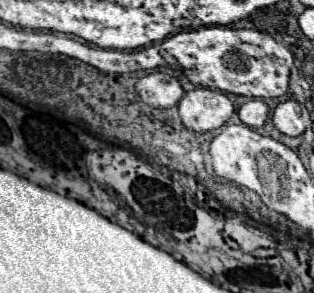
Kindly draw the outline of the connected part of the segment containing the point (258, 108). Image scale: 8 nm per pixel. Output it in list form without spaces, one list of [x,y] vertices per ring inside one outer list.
[[[248,100],[246,104],[240,106],[238,110],[238,116],[240,120],[246,124],[246,126],[252,126],[252,128],[260,128],[266,118],[268,118],[268,106],[262,102],[262,100]]]

